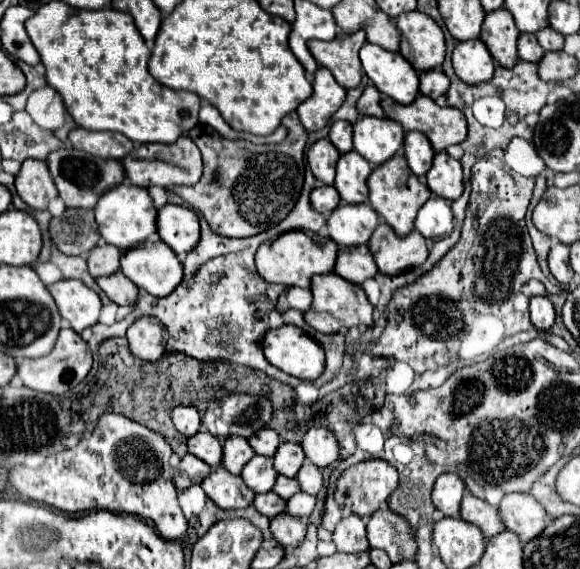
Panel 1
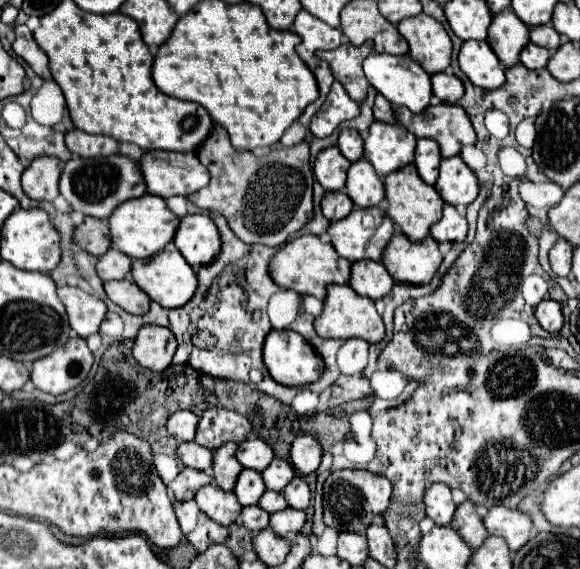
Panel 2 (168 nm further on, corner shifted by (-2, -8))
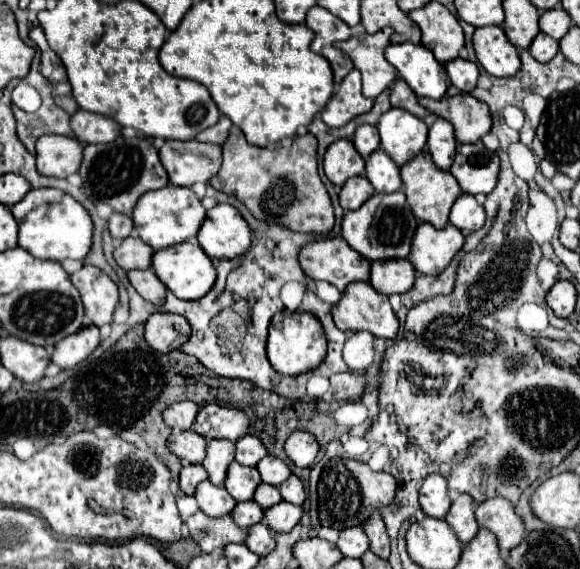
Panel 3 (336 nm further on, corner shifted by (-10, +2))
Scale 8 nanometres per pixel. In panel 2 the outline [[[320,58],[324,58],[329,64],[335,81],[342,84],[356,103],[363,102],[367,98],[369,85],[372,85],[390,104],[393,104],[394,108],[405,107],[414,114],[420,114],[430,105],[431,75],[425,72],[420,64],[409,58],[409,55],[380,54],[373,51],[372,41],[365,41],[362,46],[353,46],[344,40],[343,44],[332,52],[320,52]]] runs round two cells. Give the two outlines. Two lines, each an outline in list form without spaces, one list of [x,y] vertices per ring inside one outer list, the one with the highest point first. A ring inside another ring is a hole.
[[[347,40],[332,52],[320,52],[320,58],[324,58],[331,67],[335,81],[342,84],[356,103],[367,98],[369,82],[363,72],[363,63],[371,54],[373,54],[372,41],[365,41],[362,46],[353,46]]]
[[[373,51],[373,54],[364,59],[363,72],[369,85],[374,86],[394,108],[405,107],[414,114],[420,114],[430,105],[431,75],[425,72],[420,64],[409,58],[409,55],[395,56]]]

